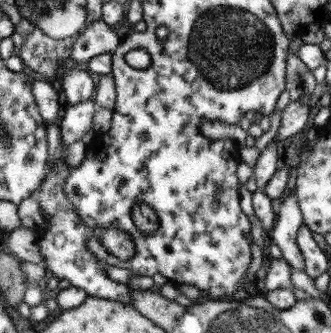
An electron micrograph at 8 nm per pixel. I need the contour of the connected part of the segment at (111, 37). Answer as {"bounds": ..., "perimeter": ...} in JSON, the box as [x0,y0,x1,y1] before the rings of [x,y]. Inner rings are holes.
{"bounds":[72,19,123,63],"perimeter":[[[103,19],[92,22],[80,33],[72,59],[78,63],[88,63],[98,55],[114,54],[123,39],[116,34],[116,26],[108,25]]]}

